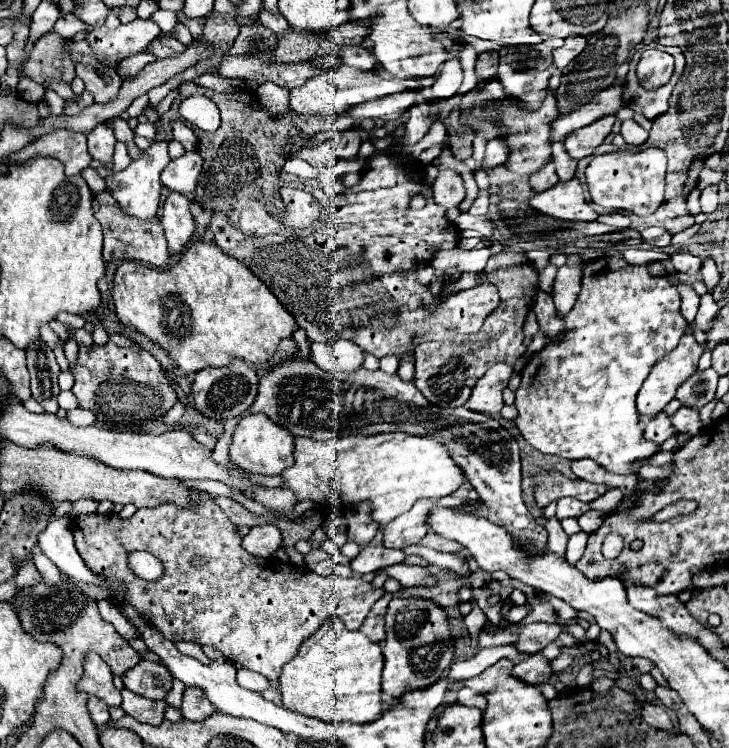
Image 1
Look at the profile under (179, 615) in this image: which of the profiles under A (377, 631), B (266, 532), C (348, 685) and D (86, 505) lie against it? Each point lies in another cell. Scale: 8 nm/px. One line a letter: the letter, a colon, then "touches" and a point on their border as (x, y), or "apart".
A: touches (369, 610)
B: touches (252, 554)
C: touches (312, 634)
D: touches (83, 515)

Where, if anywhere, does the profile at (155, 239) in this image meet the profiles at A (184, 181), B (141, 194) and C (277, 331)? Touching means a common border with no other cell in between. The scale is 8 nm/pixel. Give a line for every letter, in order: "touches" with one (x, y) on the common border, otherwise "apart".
A: apart
B: touches (124, 210)
C: touches (145, 264)

